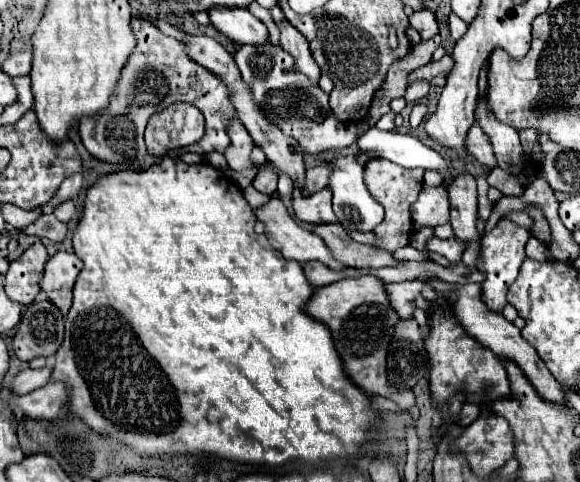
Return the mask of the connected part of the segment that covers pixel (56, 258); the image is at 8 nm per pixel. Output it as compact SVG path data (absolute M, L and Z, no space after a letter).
M60 250L56 252L44 268L42 278L42 290L48 294L48 298L62 310L62 314L68 314L72 304L72 288L82 270L82 262L74 252Z

